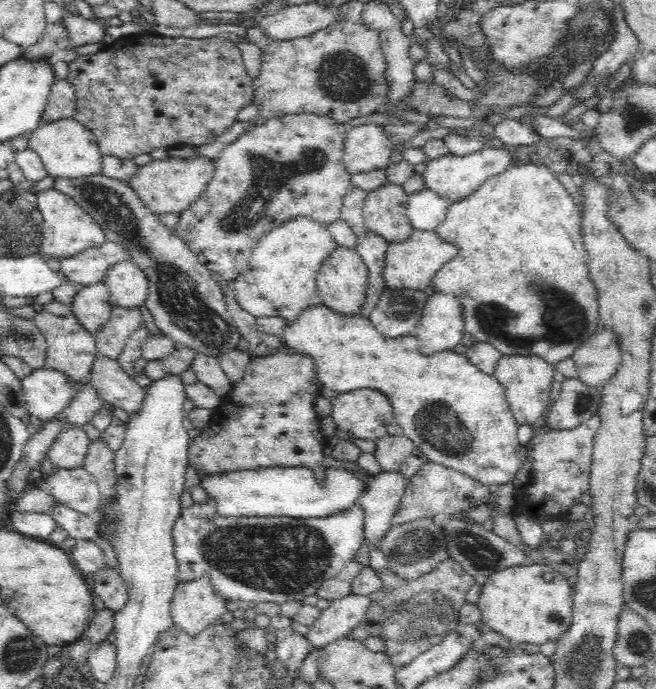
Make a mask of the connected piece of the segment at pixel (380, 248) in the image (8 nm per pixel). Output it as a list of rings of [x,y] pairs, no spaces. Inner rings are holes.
[[[367,231],[360,236],[355,246],[355,251],[361,256],[362,262],[368,269],[368,284],[364,304],[359,314],[369,318],[372,310],[380,300],[386,289],[386,281],[382,279],[384,260],[390,242],[375,232]]]

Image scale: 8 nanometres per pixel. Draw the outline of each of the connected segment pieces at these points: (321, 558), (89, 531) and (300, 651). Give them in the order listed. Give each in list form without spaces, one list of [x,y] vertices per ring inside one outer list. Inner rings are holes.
[[[208,497],[204,502],[181,508],[173,526],[175,557],[178,561],[179,583],[196,580],[208,573],[213,589],[226,601],[275,602],[284,604],[290,600],[304,600],[317,594],[325,580],[338,574],[350,560],[354,560],[362,548],[365,531],[365,512],[359,504],[332,516],[309,519],[292,517],[221,517],[216,504]]]
[[[60,503],[52,506],[52,510],[48,513],[52,515],[56,524],[62,525],[69,536],[77,541],[80,539],[92,541],[92,538],[100,535],[98,532],[99,520],[95,515],[78,512]]]
[[[290,628],[275,629],[272,640],[277,657],[287,669],[299,669],[312,650],[308,639]]]

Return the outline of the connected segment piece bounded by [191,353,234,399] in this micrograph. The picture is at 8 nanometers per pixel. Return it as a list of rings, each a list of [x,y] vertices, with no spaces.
[[[198,353],[191,368],[198,379],[197,382],[209,386],[222,399],[232,393],[234,385],[222,371],[218,358]]]

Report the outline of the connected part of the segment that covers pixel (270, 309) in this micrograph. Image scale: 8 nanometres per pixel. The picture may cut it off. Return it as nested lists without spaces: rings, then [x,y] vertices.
[[[297,216],[266,232],[252,250],[248,269],[238,278],[235,299],[255,317],[280,316],[293,322],[304,308],[323,304],[317,291],[317,274],[322,262],[334,252],[336,237],[307,216]]]

